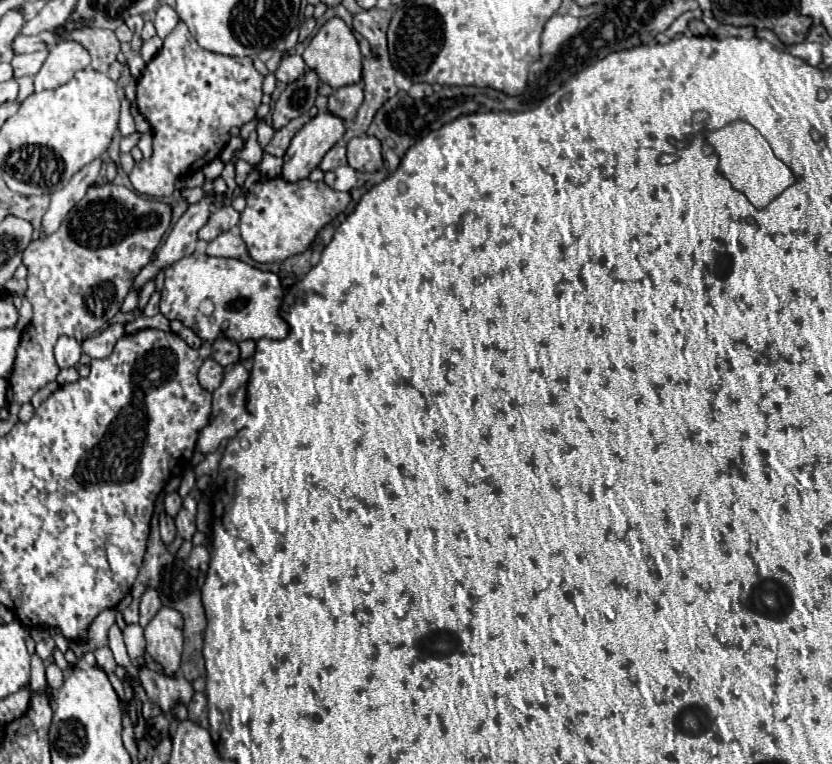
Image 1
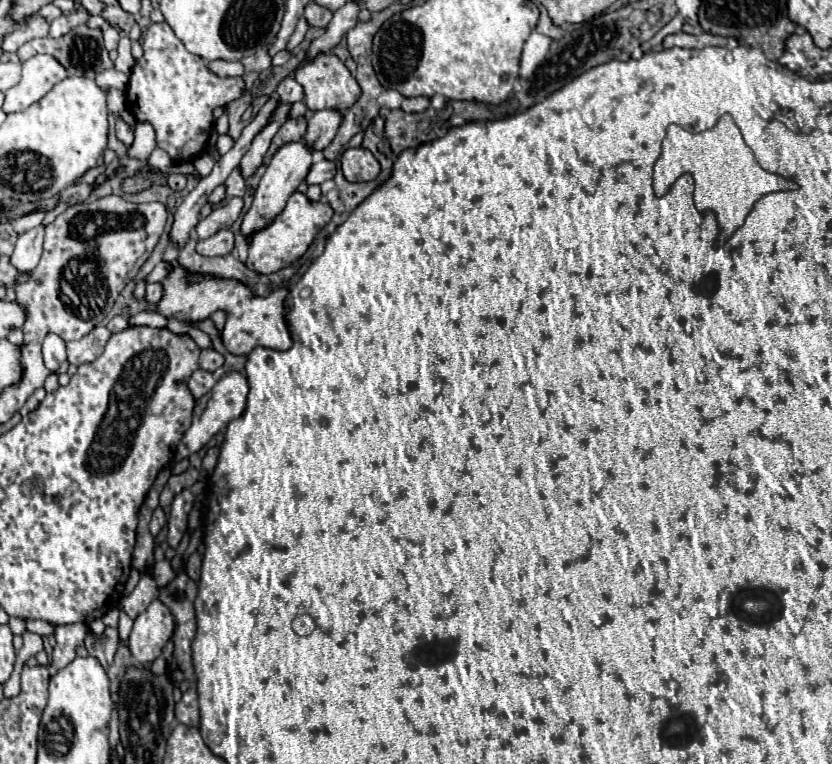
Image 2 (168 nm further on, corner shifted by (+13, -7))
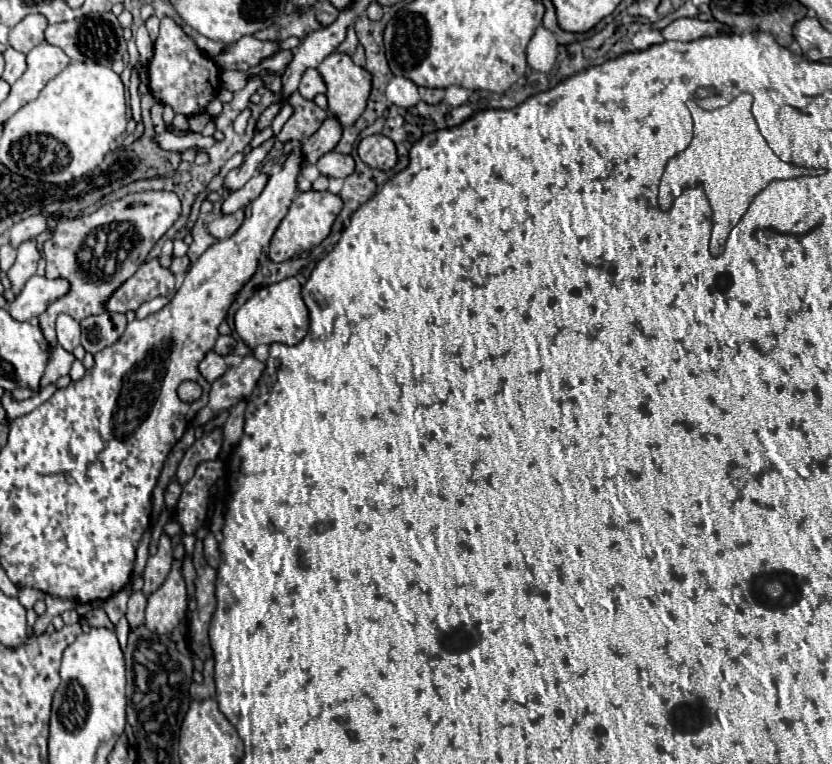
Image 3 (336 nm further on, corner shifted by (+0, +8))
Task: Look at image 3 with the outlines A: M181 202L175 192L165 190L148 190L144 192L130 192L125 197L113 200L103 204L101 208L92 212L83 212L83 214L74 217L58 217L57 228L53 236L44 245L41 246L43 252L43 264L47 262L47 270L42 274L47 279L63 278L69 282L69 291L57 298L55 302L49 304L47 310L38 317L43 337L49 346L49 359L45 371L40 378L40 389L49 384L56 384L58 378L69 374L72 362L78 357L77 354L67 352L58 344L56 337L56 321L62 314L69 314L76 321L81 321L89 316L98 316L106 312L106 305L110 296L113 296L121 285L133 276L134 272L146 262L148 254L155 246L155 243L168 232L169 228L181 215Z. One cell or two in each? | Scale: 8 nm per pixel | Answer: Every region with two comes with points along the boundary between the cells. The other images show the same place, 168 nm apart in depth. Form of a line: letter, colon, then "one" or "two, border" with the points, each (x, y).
A: one

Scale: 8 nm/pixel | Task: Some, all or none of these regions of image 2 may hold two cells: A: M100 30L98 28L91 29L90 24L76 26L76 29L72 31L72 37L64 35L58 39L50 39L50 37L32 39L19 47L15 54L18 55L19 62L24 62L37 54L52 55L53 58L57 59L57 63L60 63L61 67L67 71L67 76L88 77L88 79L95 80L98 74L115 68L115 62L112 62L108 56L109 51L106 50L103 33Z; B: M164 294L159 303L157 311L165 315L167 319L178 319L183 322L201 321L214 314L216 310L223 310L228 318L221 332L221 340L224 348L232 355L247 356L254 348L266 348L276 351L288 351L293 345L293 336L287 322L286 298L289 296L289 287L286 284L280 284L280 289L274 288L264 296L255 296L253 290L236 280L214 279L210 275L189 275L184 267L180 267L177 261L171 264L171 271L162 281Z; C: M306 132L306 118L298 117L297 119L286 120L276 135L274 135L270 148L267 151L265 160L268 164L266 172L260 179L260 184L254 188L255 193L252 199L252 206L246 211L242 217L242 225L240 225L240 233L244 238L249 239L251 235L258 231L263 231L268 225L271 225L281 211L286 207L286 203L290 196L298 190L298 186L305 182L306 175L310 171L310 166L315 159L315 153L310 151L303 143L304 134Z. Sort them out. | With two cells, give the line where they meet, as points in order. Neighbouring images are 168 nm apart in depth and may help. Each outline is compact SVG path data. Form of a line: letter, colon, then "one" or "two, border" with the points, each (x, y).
A: one
B: one
C: two, border (302, 142), (286, 142), (266, 161)

